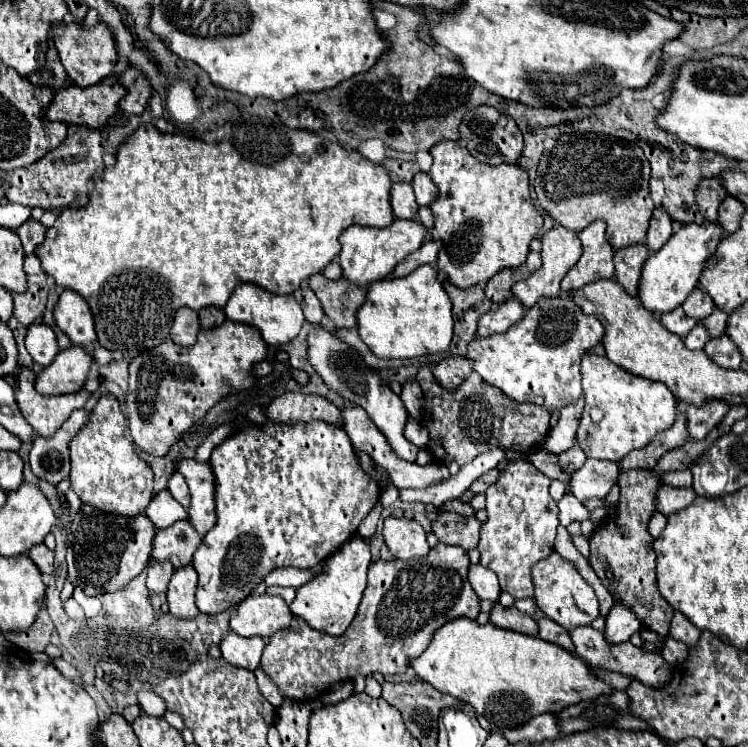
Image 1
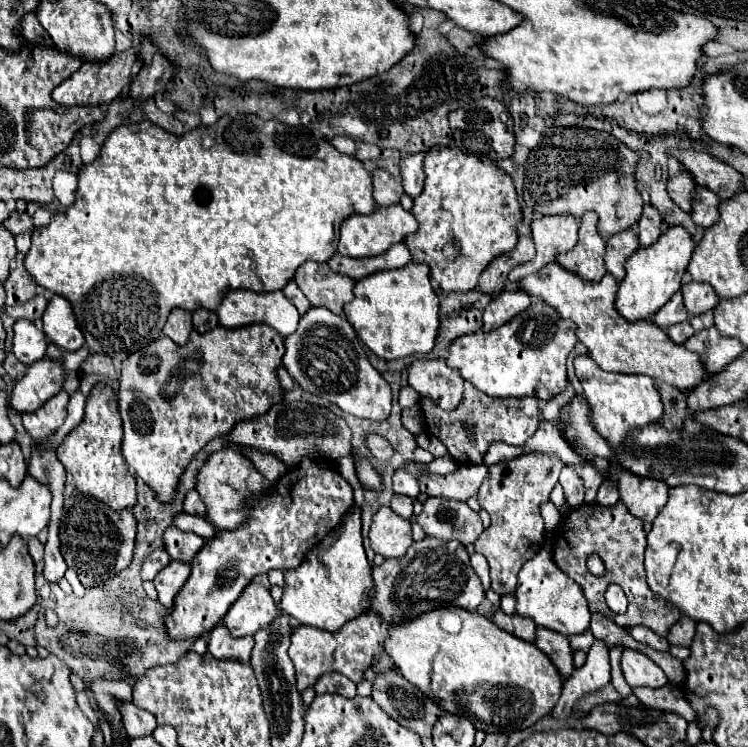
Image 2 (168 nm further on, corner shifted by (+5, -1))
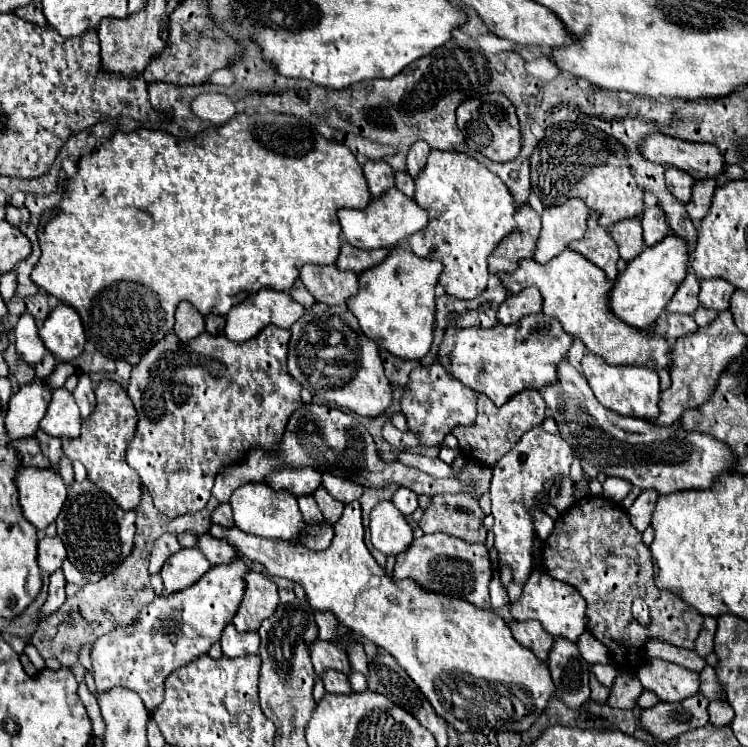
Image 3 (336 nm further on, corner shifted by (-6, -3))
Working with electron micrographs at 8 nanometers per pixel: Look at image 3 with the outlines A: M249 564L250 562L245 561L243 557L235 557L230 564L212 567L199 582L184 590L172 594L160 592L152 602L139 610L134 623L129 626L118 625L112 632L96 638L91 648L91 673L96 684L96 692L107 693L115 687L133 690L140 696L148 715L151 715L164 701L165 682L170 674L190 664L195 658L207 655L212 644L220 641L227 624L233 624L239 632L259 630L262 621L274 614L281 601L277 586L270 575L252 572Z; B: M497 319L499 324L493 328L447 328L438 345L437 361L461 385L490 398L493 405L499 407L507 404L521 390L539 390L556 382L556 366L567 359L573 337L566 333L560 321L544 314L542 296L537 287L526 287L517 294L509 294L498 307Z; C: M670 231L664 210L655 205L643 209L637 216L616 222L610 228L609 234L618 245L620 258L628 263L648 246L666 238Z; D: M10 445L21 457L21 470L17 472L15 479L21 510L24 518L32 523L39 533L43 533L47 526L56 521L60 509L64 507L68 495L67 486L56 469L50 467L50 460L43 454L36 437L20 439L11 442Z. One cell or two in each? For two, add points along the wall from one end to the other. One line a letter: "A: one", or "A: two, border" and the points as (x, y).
A: two, border (250, 571), (243, 576), (243, 595), (237, 610), (231, 618), (231, 622)
B: two, border (542, 312), (529, 313), (509, 324), (499, 324)
C: two, border (640, 214), (642, 238), (646, 247)
D: two, border (21, 467), (27, 465), (49, 467)

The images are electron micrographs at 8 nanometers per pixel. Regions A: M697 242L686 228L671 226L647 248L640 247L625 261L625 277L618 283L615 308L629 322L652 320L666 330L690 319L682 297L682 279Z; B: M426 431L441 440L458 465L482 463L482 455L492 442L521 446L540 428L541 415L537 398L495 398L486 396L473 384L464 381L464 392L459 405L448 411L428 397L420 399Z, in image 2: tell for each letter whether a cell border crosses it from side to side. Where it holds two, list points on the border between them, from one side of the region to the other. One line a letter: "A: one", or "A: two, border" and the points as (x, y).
A: two, border (680, 291), (665, 304), (651, 319)
B: one

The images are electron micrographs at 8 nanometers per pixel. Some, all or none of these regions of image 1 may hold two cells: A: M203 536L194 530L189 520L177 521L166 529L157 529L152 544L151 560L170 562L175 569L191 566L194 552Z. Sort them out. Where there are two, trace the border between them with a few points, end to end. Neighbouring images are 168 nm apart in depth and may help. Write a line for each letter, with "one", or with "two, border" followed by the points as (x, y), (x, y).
A: one

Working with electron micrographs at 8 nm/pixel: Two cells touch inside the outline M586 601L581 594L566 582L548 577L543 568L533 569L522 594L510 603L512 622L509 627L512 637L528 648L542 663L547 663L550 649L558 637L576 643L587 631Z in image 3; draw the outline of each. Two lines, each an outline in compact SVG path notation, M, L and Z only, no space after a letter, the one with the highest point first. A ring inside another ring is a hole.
M543 568L533 569L527 582L523 583L522 594L510 603L513 621L537 620L553 638L568 639L576 643L587 631L586 601L581 594L566 582L548 577Z
M537 620L509 623L512 637L528 648L542 663L547 663L555 638L550 636Z

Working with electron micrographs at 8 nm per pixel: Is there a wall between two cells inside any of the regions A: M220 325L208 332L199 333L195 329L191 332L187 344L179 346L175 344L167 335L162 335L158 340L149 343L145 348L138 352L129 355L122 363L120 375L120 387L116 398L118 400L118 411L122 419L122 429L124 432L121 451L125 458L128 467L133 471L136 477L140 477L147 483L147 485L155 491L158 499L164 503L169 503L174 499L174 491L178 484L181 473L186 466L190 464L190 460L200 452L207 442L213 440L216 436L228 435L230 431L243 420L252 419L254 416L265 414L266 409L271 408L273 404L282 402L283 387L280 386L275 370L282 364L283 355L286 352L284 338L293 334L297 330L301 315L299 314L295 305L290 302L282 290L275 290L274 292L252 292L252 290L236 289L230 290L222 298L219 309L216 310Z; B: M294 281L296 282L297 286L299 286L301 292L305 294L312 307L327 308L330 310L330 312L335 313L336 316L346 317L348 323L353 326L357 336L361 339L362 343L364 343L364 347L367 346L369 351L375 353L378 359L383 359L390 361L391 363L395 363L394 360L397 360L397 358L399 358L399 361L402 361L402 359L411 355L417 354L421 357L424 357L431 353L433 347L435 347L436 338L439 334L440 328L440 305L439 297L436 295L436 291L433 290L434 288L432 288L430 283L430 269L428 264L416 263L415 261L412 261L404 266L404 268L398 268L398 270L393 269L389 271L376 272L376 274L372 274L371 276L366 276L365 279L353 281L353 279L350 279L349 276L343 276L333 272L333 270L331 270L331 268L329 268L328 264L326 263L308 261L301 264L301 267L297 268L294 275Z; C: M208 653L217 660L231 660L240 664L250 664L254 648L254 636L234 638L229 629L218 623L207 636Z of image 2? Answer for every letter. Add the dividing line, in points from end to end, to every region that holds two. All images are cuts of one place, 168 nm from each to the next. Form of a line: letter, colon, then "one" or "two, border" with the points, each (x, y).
A: two, border (219, 325), (231, 328), (252, 323), (264, 323), (283, 339)
B: two, border (356, 281), (353, 296), (343, 307), (344, 316)
C: one

